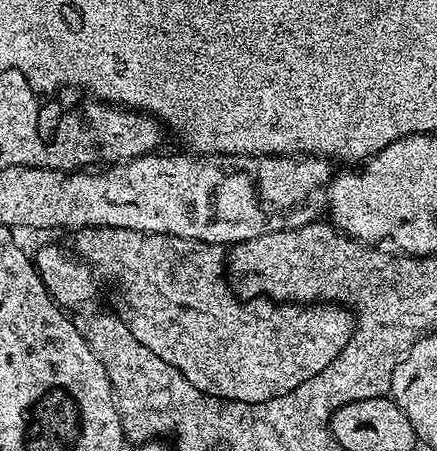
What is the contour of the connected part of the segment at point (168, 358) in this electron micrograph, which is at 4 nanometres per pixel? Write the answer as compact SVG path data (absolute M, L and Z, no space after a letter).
M81 227L74 232L75 247L73 251L84 263L90 263L92 271L103 275L109 282L115 283L117 290L123 294L127 302L127 315L125 322L130 327L133 337L145 345L161 361L173 365L177 373L181 373L183 382L201 389L201 393L215 395L219 399L232 399L238 403L264 403L270 399L279 399L282 395L288 395L295 391L297 385L309 381L309 377L317 377L332 361L336 359L349 345L351 334L355 332L355 316L348 308L340 307L338 303L313 303L304 305L302 303L276 303L262 297L250 301L244 301L235 294L228 276L225 274L225 247L221 243L206 243L189 237L173 237L165 233L149 233L137 229L121 229L120 227Z

